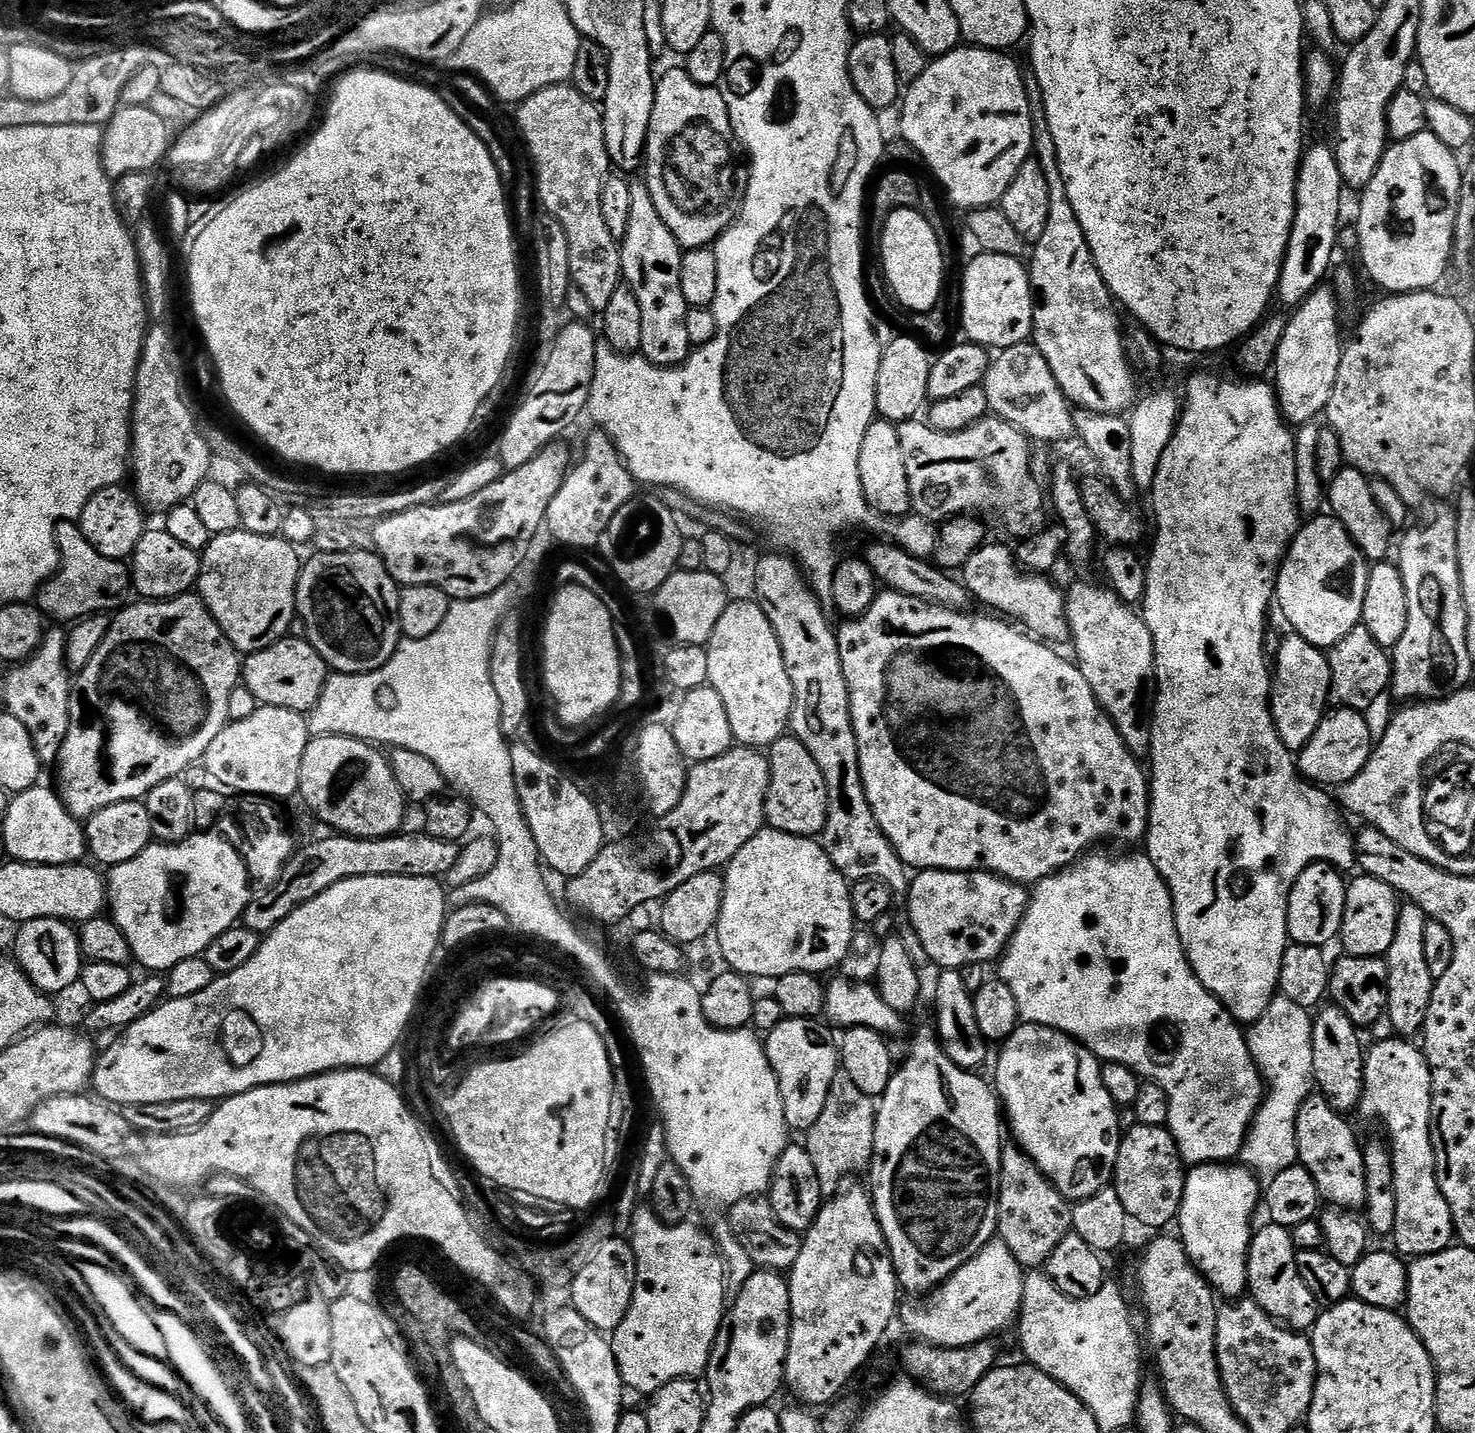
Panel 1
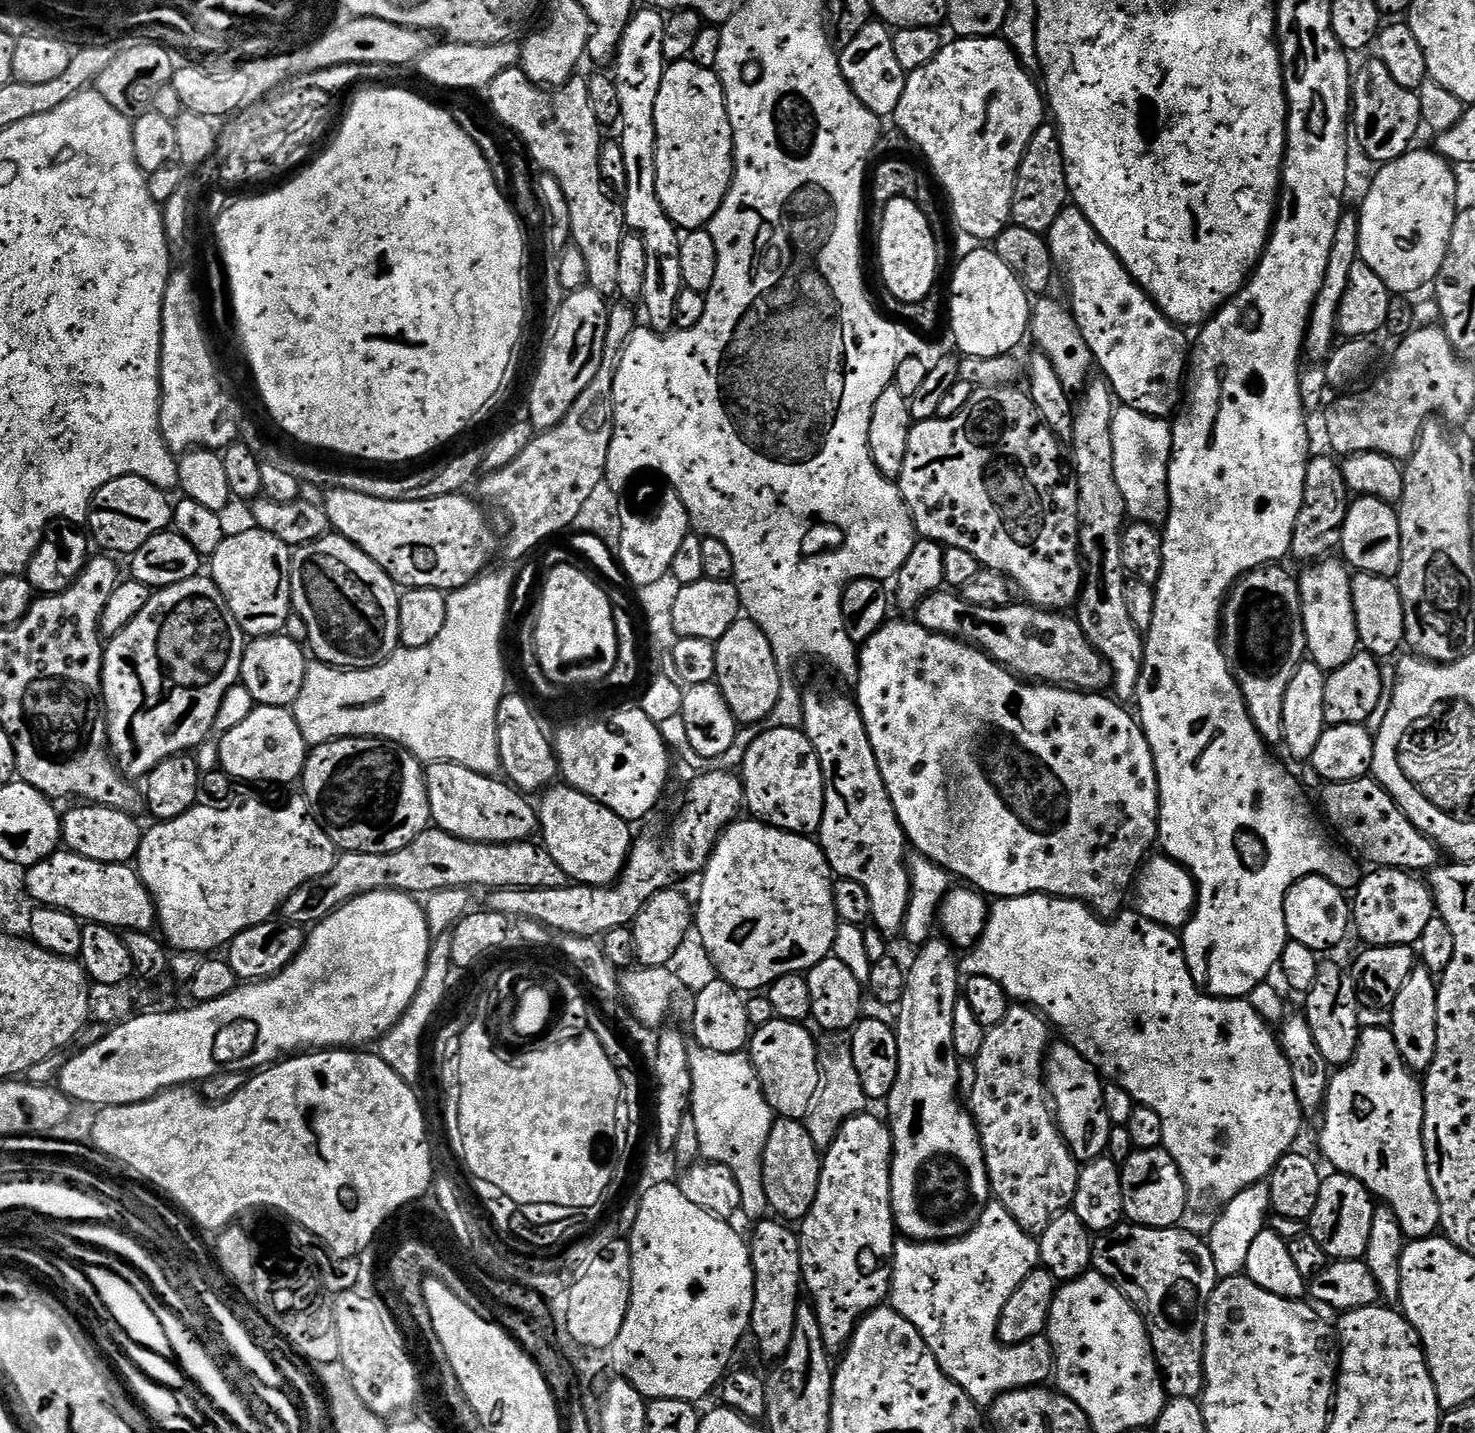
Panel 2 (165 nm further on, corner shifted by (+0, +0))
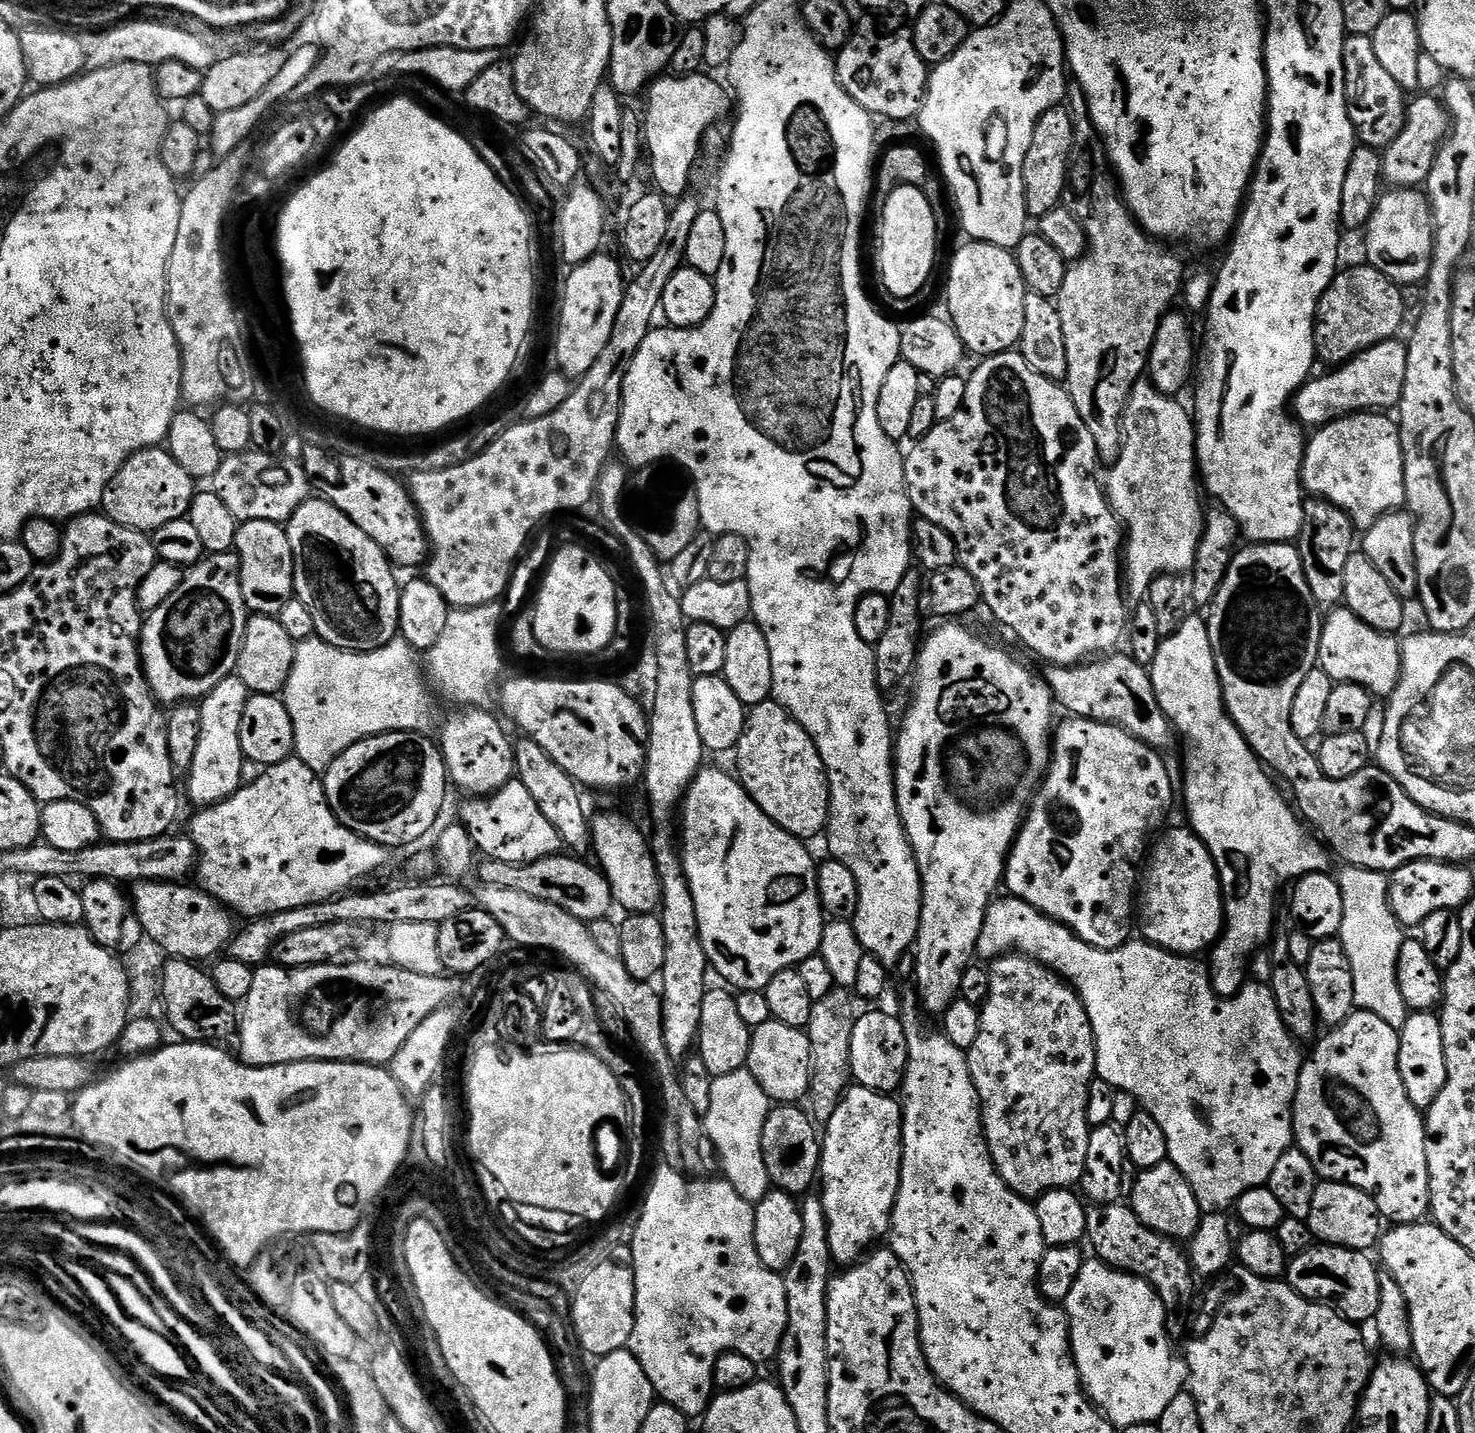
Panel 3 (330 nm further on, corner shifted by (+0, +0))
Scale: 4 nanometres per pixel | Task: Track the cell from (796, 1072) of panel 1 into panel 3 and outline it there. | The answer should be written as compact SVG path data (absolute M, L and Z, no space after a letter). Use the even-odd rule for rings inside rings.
M767 1020L752 1033L746 1067L754 1074L758 1086L762 1086L769 1101L781 1105L795 1105L803 1101L807 1097L812 1077L812 1051L807 1031L786 1026L777 1020Z

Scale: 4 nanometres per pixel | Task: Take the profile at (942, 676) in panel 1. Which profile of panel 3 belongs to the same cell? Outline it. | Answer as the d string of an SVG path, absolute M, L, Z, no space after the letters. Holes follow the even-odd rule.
M1064 719L1068 720L1055 725L1048 775L1039 785L1020 833L1008 851L1002 884L1015 899L1066 925L1082 942L1098 950L1114 950L1133 939L1138 877L1153 839L1152 832L1161 831L1160 823L1172 808L1174 781L1164 765L1165 757L1117 724Z

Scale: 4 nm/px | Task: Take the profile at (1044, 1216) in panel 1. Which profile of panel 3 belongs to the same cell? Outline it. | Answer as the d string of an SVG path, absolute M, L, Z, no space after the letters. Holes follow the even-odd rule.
M1009 954L998 956L991 961L988 968L990 978L990 994L980 1008L980 1025L978 1026L978 1038L974 1046L966 1049L970 1078L976 1087L976 1093L980 1099L980 1120L984 1124L984 1137L990 1150L990 1158L1006 1186L1014 1190L1024 1200L1035 1202L1047 1192L1053 1192L1059 1188L1075 1189L1080 1183L1082 1174L1086 1170L1086 1150L1090 1150L1090 1125L1088 1122L1088 1099L1096 1074L1096 1043L1094 1042L1094 1030L1090 1026L1090 1018L1086 1014L1086 1006L1081 1002L1075 988L1060 977L1057 972L1045 964L1039 964L1029 956Z

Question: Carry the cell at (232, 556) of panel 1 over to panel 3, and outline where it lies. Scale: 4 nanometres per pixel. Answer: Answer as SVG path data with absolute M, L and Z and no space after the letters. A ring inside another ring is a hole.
M261 520L243 521L236 529L234 551L240 558L240 581L242 582L242 598L246 602L249 613L257 616L279 617L282 606L294 599L294 558L290 554L290 542L287 531L274 522Z

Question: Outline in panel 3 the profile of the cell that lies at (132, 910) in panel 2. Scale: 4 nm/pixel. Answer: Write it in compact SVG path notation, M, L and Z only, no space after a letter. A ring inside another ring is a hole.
M139 881L133 887L136 889L130 892L132 909L145 937L158 942L169 957L193 962L211 961L227 949L234 935L233 917L224 905L213 900L207 892L201 892L196 886L187 888L186 885L184 882Z

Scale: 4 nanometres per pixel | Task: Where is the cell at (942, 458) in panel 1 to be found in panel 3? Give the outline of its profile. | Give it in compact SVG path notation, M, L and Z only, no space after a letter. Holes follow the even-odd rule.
M1009 350L1000 352L996 356L989 356L979 361L980 365L973 370L972 376L967 377L968 385L966 386L966 398L962 402L962 406L958 410L958 414L954 414L954 418L949 420L941 420L925 434L921 440L915 441L911 446L912 449L907 449L904 458L904 477L906 478L906 486L908 487L908 497L912 503L913 513L919 519L926 522L934 522L934 526L942 526L942 530L946 530L946 534L950 534L950 538L954 538L956 543L956 558L959 567L970 570L970 575L974 578L974 582L978 582L980 587L980 598L983 607L989 608L1030 651L1036 656L1041 656L1045 660L1045 665L1055 666L1057 668L1069 668L1071 664L1079 664L1087 661L1089 658L1095 657L1097 654L1112 654L1117 651L1116 648L1125 643L1126 633L1128 631L1128 622L1130 619L1130 604L1126 599L1126 580L1122 575L1122 525L1112 510L1112 505L1108 503L1108 497L1105 489L1096 481L1096 468L1098 469L1098 457L1096 455L1096 447L1094 446L1094 438L1090 435L1090 430L1086 430L1086 422L1082 422L1082 418L1078 418L1078 410L1074 407L1074 402L1070 398L1067 387L1063 383L1050 380L1038 374L1026 362L1026 358L1019 350Z

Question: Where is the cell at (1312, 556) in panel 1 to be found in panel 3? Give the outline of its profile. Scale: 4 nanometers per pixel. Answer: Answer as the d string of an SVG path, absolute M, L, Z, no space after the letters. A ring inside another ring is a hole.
M1346 606L1327 613L1323 621L1318 664L1324 669L1324 673L1336 684L1357 684L1367 688L1373 697L1391 696L1400 677L1401 641L1395 635L1366 626L1366 622L1358 619Z

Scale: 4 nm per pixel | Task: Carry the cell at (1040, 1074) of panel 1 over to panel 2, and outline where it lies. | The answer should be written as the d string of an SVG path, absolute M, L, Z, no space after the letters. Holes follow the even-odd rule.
M1067 1042L1053 1043L1046 1057L1046 1083L1054 1105L1054 1115L1060 1133L1077 1161L1098 1160L1108 1150L1108 1139L1114 1125L1104 1109L1104 1084L1099 1072L1078 1050Z

